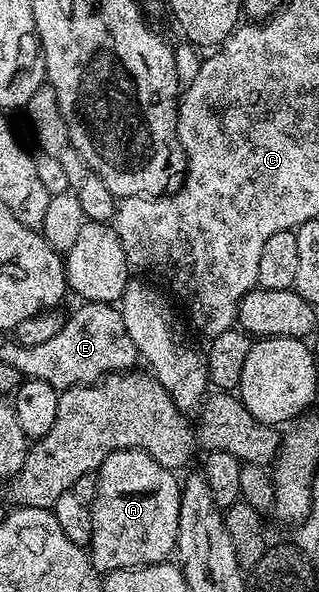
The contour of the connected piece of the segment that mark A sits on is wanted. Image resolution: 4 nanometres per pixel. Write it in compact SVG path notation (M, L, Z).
M126 448L125 450L117 450L113 454L109 454L109 458L105 458L105 462L97 469L97 494L95 500L90 505L93 514L93 534L89 545L89 555L91 564L96 572L106 574L113 570L121 570L122 568L144 568L146 564L162 564L172 559L173 553L176 551L175 543L177 542L177 534L179 533L179 493L181 491L181 480L172 469L166 468L158 464L148 452L139 452L135 448Z

